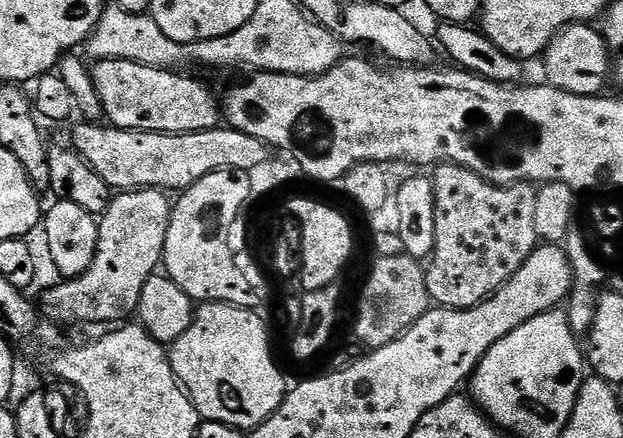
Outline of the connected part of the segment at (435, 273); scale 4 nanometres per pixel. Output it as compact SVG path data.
M447 163L437 164L430 176L434 187L434 247L424 270L426 290L437 306L469 309L498 292L536 250L534 199L537 186L532 183L493 185L466 166Z

